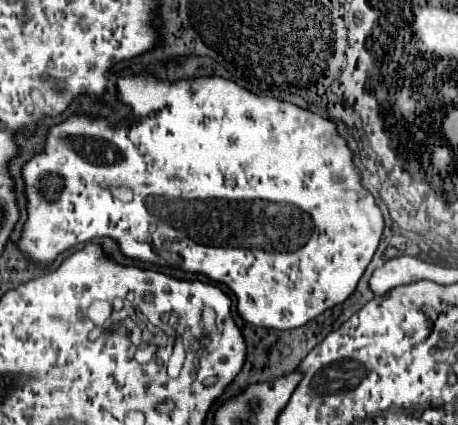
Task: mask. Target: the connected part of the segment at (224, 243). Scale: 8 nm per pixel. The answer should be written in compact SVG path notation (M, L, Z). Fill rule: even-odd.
M140 72L140 74L130 74L130 76L118 76L116 94L118 94L118 102L132 108L131 124L116 126L116 124L110 124L106 116L88 116L82 112L74 112L64 122L48 128L42 152L34 154L22 166L28 220L22 226L20 240L16 242L16 246L28 262L36 266L50 266L60 252L72 246L90 242L94 238L112 238L118 242L120 248L130 248L130 250L122 250L122 254L130 260L134 258L134 260L156 264L156 266L180 268L184 272L204 274L206 278L214 282L226 284L238 298L236 310L244 322L262 326L262 328L274 328L274 330L290 330L290 328L304 326L308 320L316 318L324 310L336 304L342 304L356 290L358 280L362 278L366 266L370 264L378 248L378 242L384 230L384 216L382 216L382 210L376 206L374 196L362 186L360 170L352 162L354 158L352 150L348 148L346 138L338 134L336 124L332 124L330 120L310 110L298 108L292 102L284 102L284 100L268 98L268 96L256 96L250 90L244 90L242 86L236 86L236 82L226 80L222 76L200 76L200 78L190 78L190 80L160 80L160 78L150 76L148 72ZM52 180L54 182L60 180L60 188L52 186ZM118 188L130 188L134 198L130 202L120 200L114 194L114 190Z

